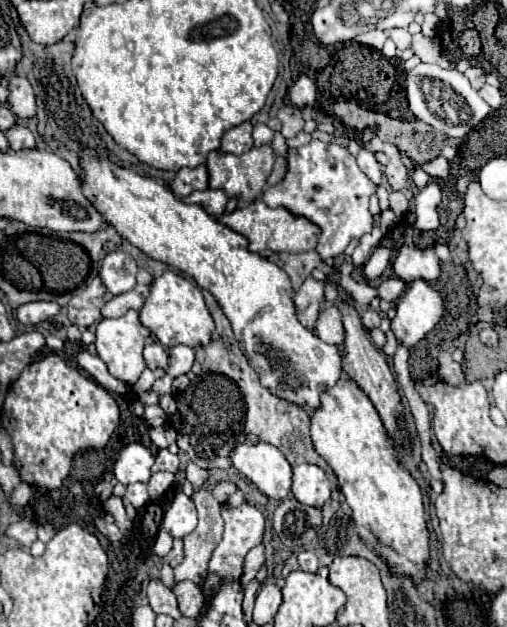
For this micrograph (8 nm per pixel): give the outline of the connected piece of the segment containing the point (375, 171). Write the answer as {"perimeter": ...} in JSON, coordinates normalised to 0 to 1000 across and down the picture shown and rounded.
{"perimeter":[[[712,238],[712,244],[704,247],[704,260],[708,260],[712,273],[716,273],[740,295],[751,292],[751,285],[755,285],[755,273],[751,273],[751,263],[740,257],[740,250],[736,250],[732,241]]]}

